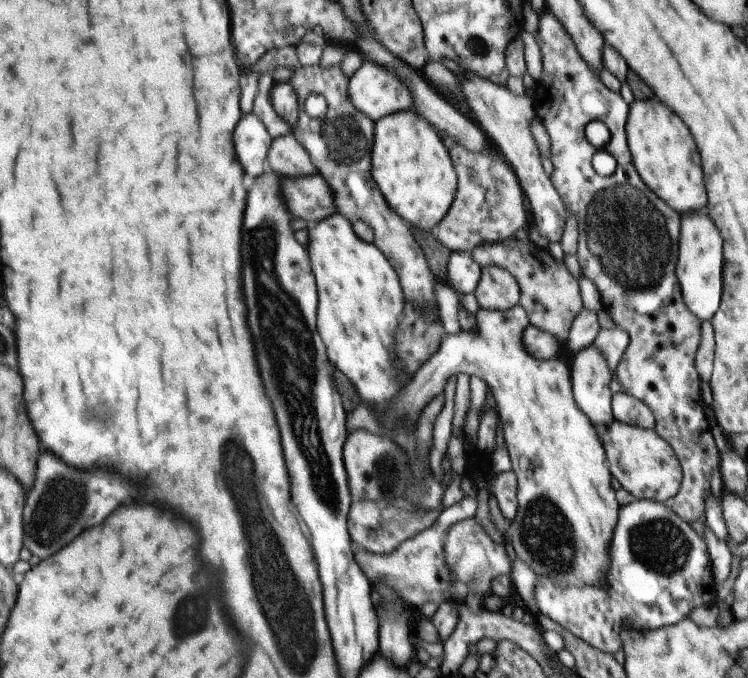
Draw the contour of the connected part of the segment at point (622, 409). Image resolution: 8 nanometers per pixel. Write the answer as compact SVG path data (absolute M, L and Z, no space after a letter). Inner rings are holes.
M626 391L613 393L611 409L613 418L621 423L636 425L645 429L655 428L655 416L650 408Z

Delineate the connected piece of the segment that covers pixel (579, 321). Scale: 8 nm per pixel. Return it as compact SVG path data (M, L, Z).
M583 308L573 320L565 346L569 348L572 354L576 354L593 344L600 329L596 313Z

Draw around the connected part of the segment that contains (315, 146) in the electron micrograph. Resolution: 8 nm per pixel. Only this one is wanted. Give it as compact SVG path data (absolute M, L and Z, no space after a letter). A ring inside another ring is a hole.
M340 65L321 67L298 66L293 70L288 84L295 90L301 109L297 125L293 128L295 139L304 147L312 164L330 184L334 192L335 210L348 217L356 217L372 227L373 243L387 256L400 276L406 300L414 302L417 309L438 311L434 292L435 275L427 263L425 254L412 238L410 224L396 216L386 202L382 191L376 188L371 175L371 154L375 143L375 122L361 113L351 103L348 94L349 78ZM310 94L322 94L327 102L324 118L310 117L304 111L304 101Z

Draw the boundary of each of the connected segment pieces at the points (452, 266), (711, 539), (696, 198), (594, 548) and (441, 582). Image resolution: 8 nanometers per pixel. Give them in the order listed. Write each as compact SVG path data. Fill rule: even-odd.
M451 251L448 260L448 284L458 295L474 293L480 275L481 266L472 258L471 251Z
M704 520L704 541L710 555L712 579L716 585L726 581L731 572L732 554L727 543L720 540Z
M656 98L634 99L629 104L625 129L632 162L640 178L656 196L667 202L680 216L706 206L708 196L704 188L700 154L688 126L680 120L680 116L676 116Z
M518 304L507 311L499 310L486 310L479 306L479 309L475 313L476 328L475 330L464 330L448 334L438 350L438 354L434 354L418 372L416 376L400 390L400 396L396 396L396 408L400 408L400 416L412 416L412 420L418 420L420 412L424 410L424 406L434 398L443 393L444 385L448 382L448 379L453 374L464 372L472 376L475 374L486 382L489 386L489 390L492 392L496 402L497 413L499 414L500 424L503 427L503 434L505 444L507 446L508 454L512 462L513 471L516 473L518 480L518 512L515 519L511 522L511 527L508 532L511 534L511 543L513 544L515 553L520 556L528 567L534 570L537 578L542 579L544 576L554 579L555 585L564 587L580 588L589 585L604 585L605 584L605 571L609 570L609 548L614 534L614 526L618 522L618 515L621 505L619 504L617 492L612 487L611 472L606 460L605 448L601 443L599 434L595 429L595 426L590 424L591 420L586 418L586 414L576 406L574 398L572 398L572 384L570 384L570 370L568 370L569 364L564 364L561 359L554 357L551 359L537 359L534 358L526 349L523 344L524 331L530 326L527 312L522 308L522 305Z
M476 495L464 497L461 501L456 503L456 506L452 508L446 508L440 518L436 520L436 524L406 540L398 550L394 550L392 554L372 554L372 552L366 552L366 550L356 550L354 556L356 556L356 562L360 566L360 570L364 570L366 578L370 578L370 582L384 582L388 584L390 588L394 588L394 592L400 594L400 598L410 604L410 606L416 606L420 608L422 604L426 602L436 602L440 604L442 600L448 600L450 598L450 570L444 562L444 536L448 532L448 528L458 522L460 518L472 518L478 510L478 499Z

